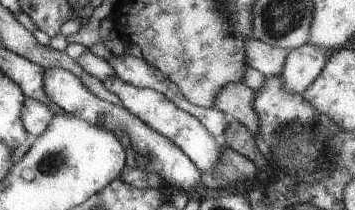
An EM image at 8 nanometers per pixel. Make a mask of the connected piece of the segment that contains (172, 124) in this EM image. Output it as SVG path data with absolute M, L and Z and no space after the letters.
M117 76L106 77L102 82L111 93L119 98L119 105L153 131L180 147L201 173L216 166L220 158L220 149L223 147L222 140L216 140L196 117L178 108L170 99L158 91L136 86Z

